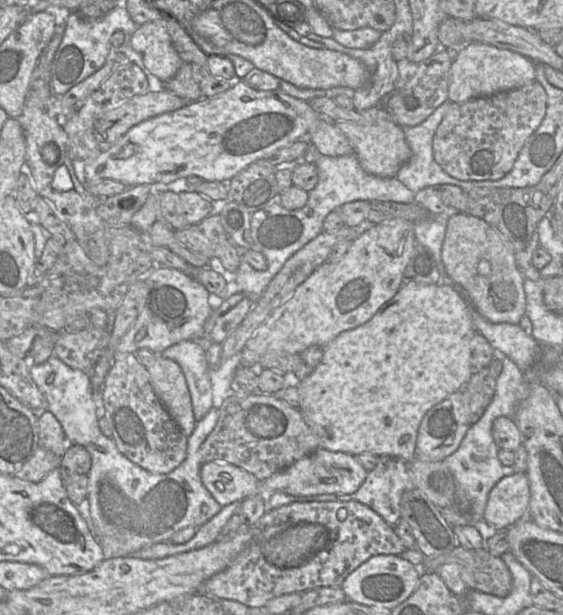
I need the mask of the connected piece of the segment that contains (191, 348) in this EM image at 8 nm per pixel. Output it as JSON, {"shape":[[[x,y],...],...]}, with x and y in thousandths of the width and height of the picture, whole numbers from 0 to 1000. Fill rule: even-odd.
{"shape":[[[325,553],[300,563],[282,577],[309,585],[321,597],[337,637],[348,683],[346,696],[334,711],[329,748],[295,771],[268,769],[234,751],[210,730],[197,711],[190,711],[179,702],[158,607],[123,597],[96,577],[82,589],[69,593],[59,592],[53,597],[57,616],[85,652],[85,668],[107,686],[123,719],[151,727],[160,737],[163,754],[155,771],[158,780],[155,813],[162,847],[155,852],[179,886],[187,911],[222,904],[272,911],[361,891],[384,878],[409,841],[425,833],[428,821],[428,815],[417,815],[394,824],[361,789],[355,776],[355,763],[361,754],[355,727],[380,698],[389,678],[389,667],[378,660],[375,598],[368,585],[366,563],[355,554]],[[332,857],[350,859],[341,876],[327,885],[300,881],[313,865]]]}

